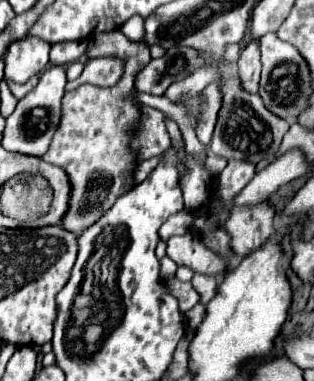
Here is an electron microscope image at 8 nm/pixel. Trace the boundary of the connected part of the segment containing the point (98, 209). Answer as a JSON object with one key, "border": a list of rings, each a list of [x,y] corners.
{"border":[[[120,30],[94,34],[88,40],[86,55],[89,59],[112,56],[124,60],[124,74],[118,84],[109,88],[98,88],[94,84],[82,84],[74,92],[66,92],[62,100],[62,122],[50,150],[42,156],[46,162],[62,166],[70,174],[74,186],[70,210],[62,220],[66,230],[82,234],[86,226],[92,226],[112,204],[118,194],[132,186],[132,170],[136,166],[136,154],[130,150],[130,130],[136,126],[140,116],[140,104],[126,98],[134,92],[134,74],[150,60],[148,46],[142,42],[128,40]]]}

